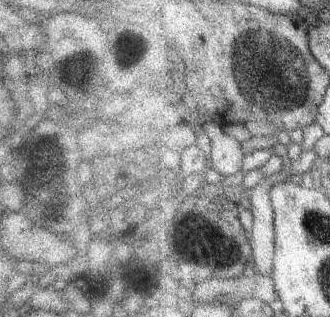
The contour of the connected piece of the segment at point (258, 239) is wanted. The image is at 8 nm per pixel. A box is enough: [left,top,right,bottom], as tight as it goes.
[251,179,276,277]

